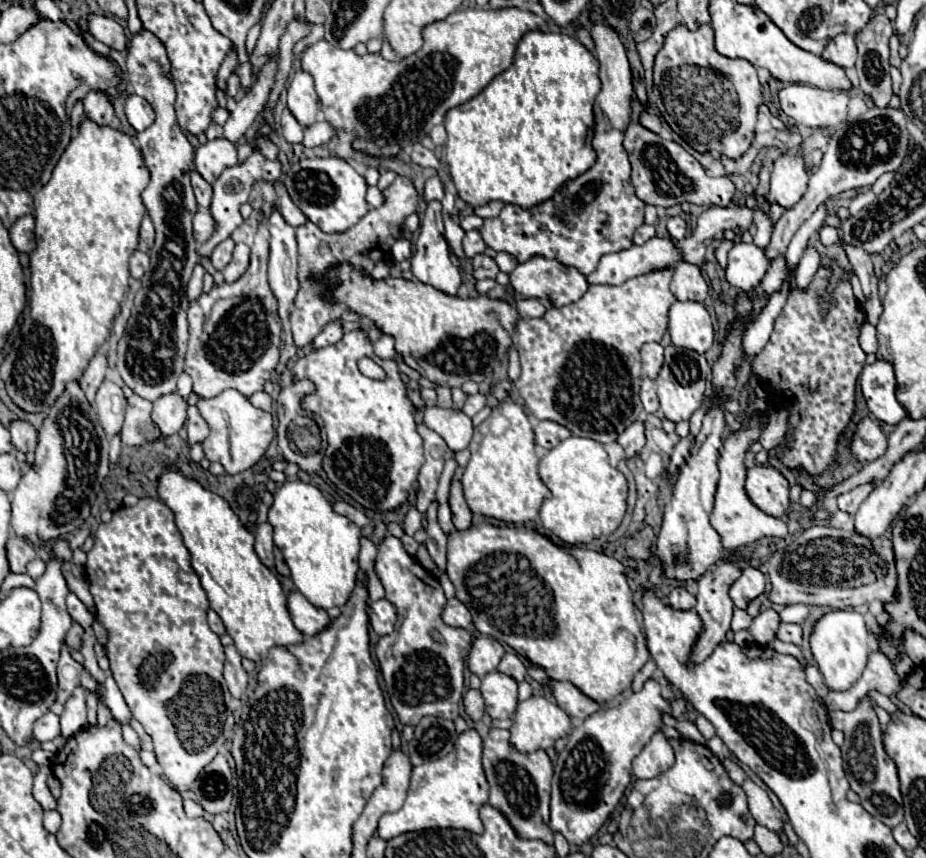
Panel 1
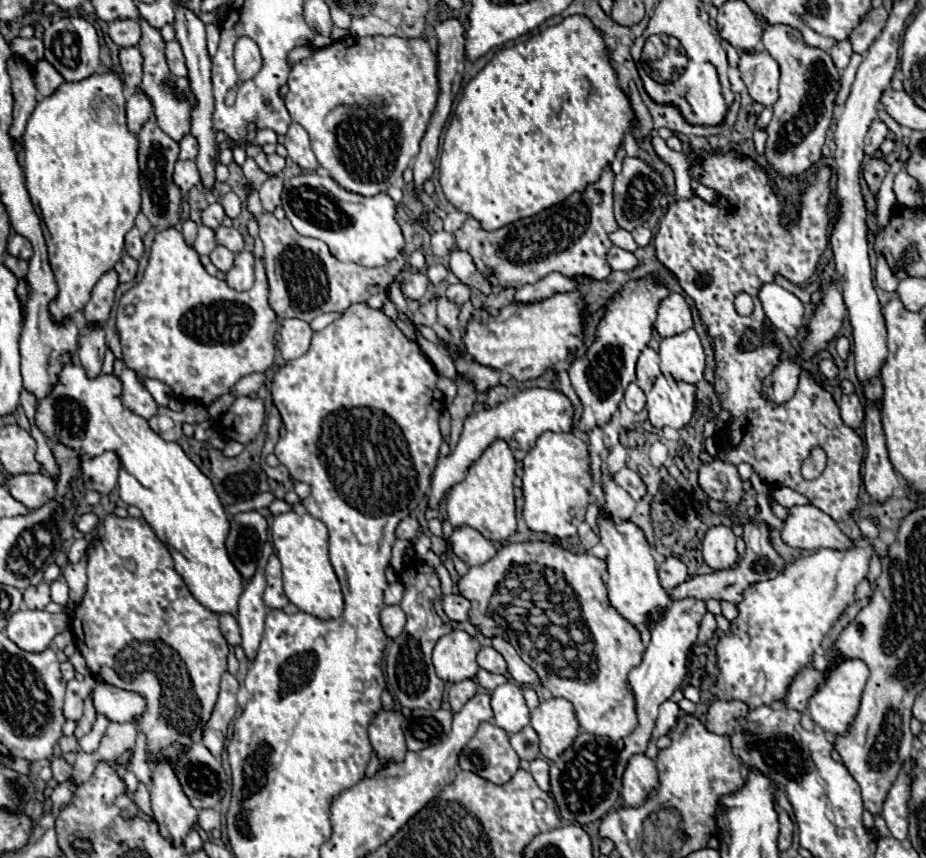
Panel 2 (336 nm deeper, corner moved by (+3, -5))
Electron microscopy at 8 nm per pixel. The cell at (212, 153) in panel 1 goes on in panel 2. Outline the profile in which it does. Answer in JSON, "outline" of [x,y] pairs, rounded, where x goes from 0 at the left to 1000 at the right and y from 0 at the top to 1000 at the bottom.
{"outline":[[[210,186],[190,189],[186,210],[188,210],[188,212],[190,212],[190,217],[194,217],[194,221],[201,226],[207,217],[212,217],[212,214],[216,212],[216,203],[214,203],[212,189],[210,189]]]}

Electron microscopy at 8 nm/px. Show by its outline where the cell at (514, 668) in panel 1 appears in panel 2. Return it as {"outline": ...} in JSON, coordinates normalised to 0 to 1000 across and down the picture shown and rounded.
{"outline":[[[518,755],[518,760],[516,760],[516,767],[514,767],[514,772],[516,772],[516,776],[518,779],[523,779],[523,781],[527,781],[527,783],[533,783],[533,786],[549,786],[546,783],[546,772],[544,772],[544,767],[533,758],[533,755]]]}

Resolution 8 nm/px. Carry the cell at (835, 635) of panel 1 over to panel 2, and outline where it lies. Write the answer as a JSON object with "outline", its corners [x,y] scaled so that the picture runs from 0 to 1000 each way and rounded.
{"outline":[[[905,769],[903,779],[894,783],[892,788],[892,797],[883,802],[875,816],[873,828],[875,828],[875,837],[879,839],[879,844],[886,846],[890,853],[916,855],[922,841],[922,834],[924,834],[924,828],[929,823],[929,811],[935,800],[937,786],[940,786],[937,776],[931,769]]]}

